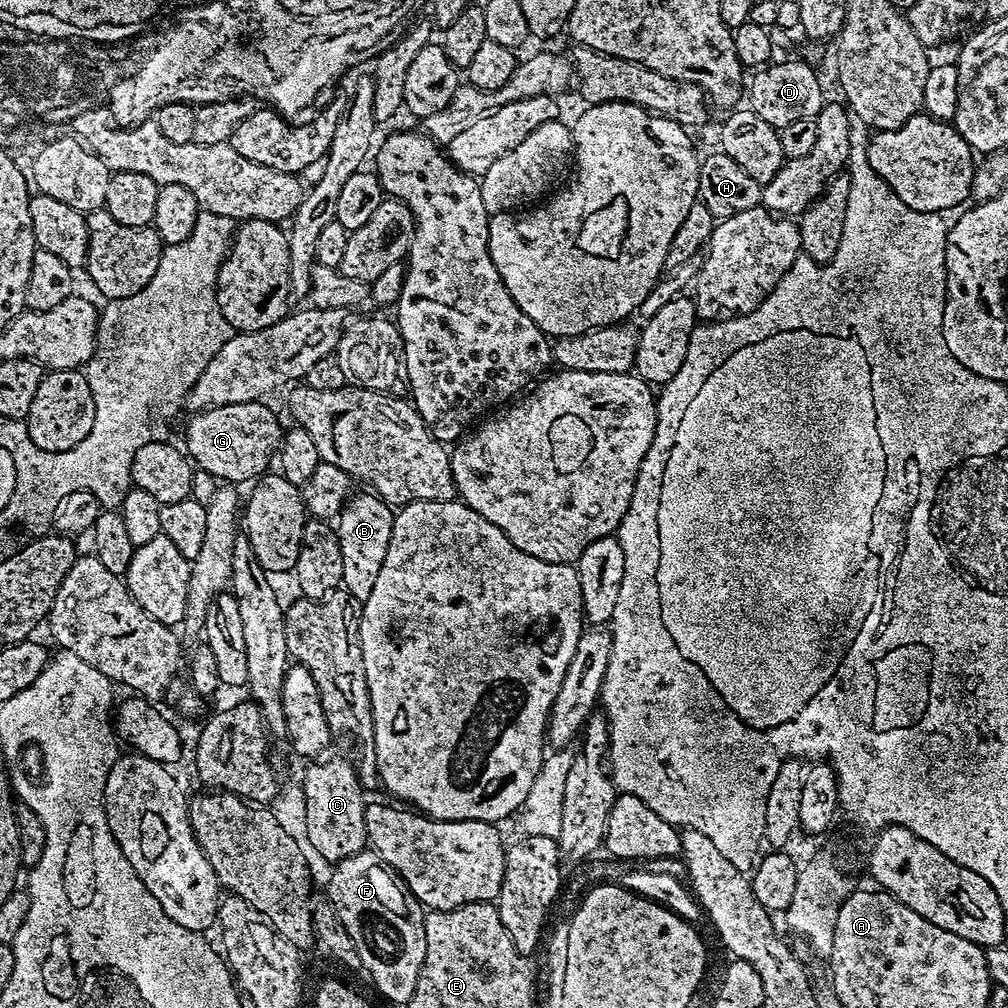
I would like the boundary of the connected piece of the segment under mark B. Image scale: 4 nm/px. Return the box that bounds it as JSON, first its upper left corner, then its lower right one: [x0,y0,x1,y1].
[335,490,393,602]

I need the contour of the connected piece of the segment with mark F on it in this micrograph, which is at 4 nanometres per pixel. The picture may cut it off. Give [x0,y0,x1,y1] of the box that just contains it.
[326,850,426,1006]

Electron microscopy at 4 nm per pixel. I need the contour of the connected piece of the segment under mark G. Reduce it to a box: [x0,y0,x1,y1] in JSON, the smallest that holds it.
[183,400,282,486]

